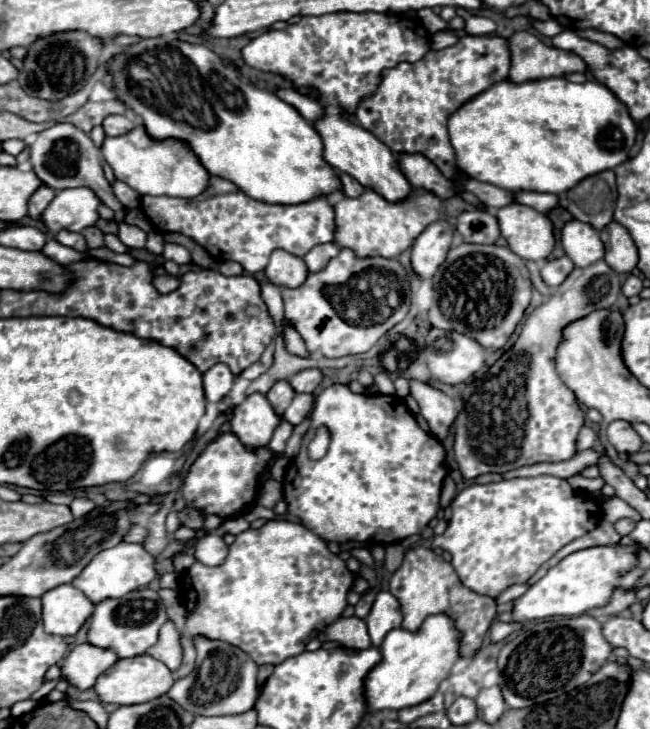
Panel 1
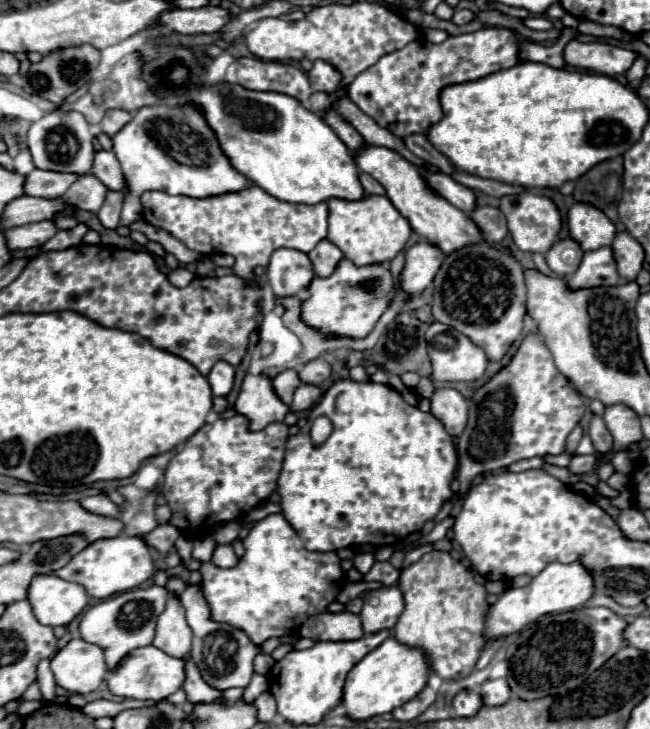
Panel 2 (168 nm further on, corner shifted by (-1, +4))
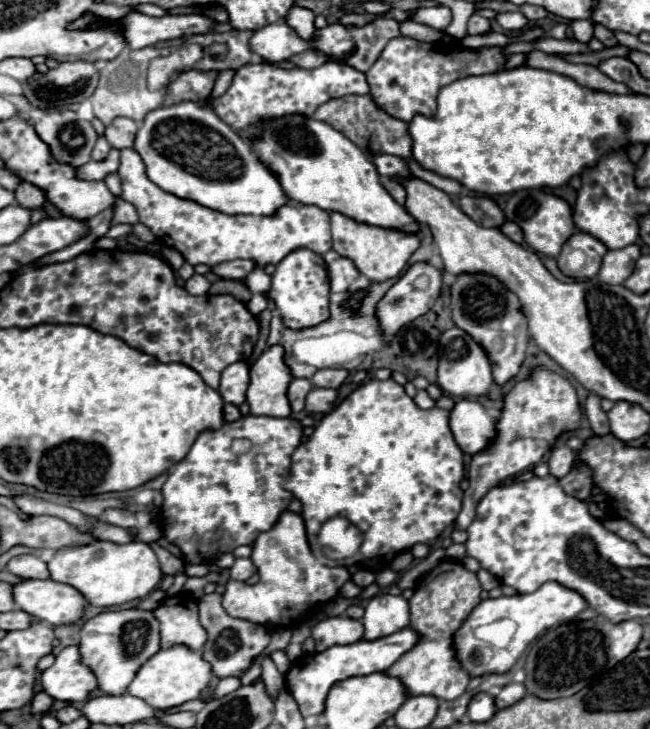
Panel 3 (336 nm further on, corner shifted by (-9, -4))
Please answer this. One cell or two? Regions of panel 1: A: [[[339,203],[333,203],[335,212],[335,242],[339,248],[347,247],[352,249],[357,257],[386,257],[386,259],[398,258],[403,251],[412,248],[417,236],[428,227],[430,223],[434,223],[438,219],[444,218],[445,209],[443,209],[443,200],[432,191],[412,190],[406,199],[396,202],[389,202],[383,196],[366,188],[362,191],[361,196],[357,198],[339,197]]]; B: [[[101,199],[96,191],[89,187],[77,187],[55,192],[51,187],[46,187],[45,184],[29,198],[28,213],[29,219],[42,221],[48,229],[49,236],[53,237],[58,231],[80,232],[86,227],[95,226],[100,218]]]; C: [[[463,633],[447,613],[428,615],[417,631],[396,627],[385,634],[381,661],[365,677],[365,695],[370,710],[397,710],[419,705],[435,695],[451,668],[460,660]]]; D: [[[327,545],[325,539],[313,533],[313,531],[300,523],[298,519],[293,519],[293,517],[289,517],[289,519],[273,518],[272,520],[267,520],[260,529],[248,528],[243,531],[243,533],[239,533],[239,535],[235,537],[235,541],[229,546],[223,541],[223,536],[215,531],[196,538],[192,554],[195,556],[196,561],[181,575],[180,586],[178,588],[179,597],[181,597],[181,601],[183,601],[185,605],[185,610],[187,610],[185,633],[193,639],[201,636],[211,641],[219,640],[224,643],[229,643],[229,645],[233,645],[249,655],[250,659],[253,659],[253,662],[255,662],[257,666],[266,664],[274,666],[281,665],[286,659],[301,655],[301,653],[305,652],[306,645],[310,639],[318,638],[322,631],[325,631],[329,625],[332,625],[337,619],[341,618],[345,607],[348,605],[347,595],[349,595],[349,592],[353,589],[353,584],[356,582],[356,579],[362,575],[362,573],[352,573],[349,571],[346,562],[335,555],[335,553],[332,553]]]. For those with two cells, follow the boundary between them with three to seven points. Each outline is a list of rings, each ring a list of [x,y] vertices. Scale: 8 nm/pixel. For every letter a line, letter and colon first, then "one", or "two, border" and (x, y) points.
A: one
B: two, border (56, 192), (44, 209), (40, 220)
C: one
D: two, border (228, 546), (226, 557), (219, 564), (211, 566), (198, 560), (196, 561)

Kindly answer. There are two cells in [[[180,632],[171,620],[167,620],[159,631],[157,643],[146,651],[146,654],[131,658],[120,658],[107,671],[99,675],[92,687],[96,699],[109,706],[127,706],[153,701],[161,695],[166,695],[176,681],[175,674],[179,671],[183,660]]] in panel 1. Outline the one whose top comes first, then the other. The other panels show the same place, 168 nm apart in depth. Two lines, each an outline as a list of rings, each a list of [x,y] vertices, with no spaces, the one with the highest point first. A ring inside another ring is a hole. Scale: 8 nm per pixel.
[[[167,620],[159,631],[157,643],[146,651],[146,654],[164,663],[174,675],[179,671],[183,660],[183,651],[180,643],[182,634],[171,620]]]
[[[144,654],[137,657],[120,658],[117,663],[99,675],[91,691],[97,693],[96,699],[105,706],[109,706],[109,703],[113,703],[111,705],[113,707],[127,706],[147,703],[161,695],[166,695],[175,681],[174,673],[171,673],[164,663],[157,661],[151,655]]]

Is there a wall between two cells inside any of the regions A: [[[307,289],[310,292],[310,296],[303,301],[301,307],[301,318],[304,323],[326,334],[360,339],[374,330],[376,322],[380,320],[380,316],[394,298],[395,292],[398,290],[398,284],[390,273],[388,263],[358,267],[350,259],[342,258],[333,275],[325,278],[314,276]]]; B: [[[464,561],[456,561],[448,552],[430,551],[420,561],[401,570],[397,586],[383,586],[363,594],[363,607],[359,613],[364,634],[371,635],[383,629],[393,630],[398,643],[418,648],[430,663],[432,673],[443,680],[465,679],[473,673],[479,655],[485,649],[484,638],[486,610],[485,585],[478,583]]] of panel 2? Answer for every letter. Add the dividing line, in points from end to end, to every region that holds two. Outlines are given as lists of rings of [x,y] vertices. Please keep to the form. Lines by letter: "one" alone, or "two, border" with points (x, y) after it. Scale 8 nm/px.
A: one
B: two, border (397, 585), (404, 604), (397, 621), (392, 627), (393, 629)

